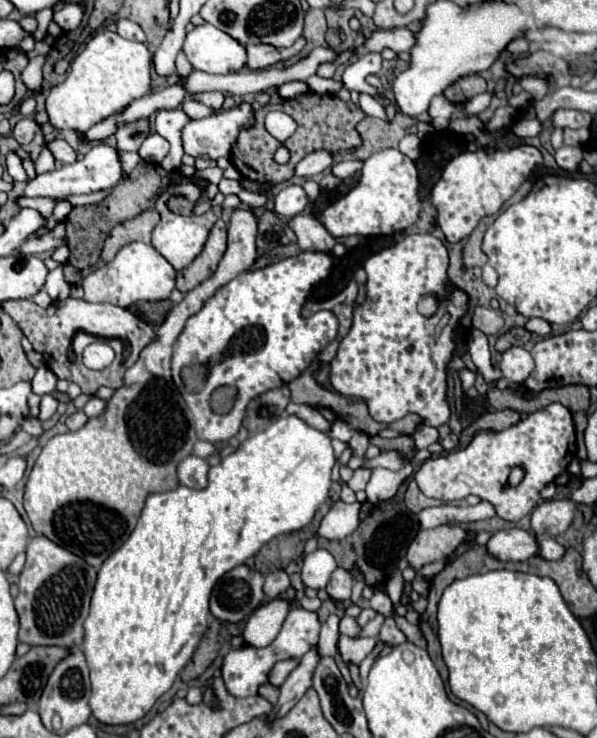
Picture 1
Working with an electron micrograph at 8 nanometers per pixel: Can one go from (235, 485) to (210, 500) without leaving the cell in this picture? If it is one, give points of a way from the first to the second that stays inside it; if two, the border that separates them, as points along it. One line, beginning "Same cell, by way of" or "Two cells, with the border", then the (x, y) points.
Same cell, by way of (221, 487)

